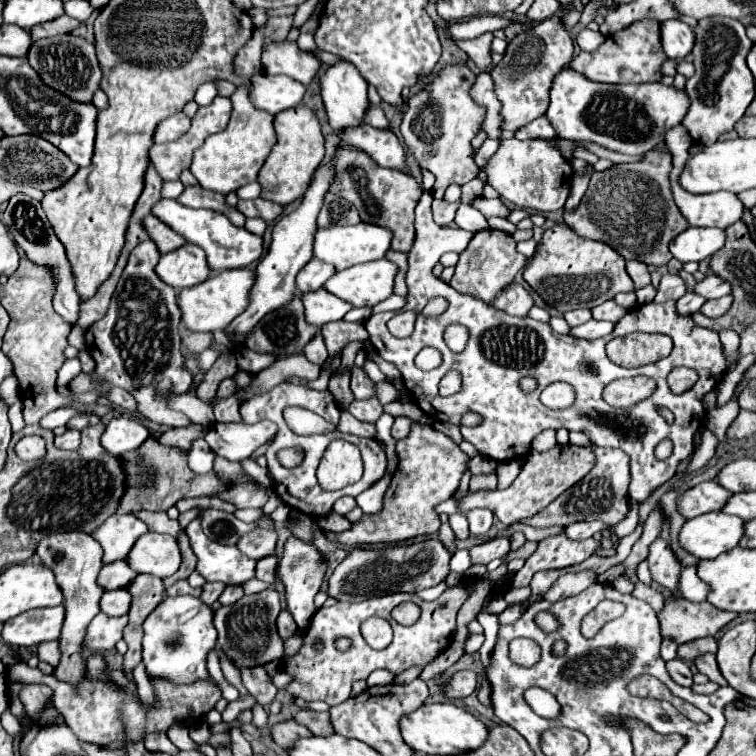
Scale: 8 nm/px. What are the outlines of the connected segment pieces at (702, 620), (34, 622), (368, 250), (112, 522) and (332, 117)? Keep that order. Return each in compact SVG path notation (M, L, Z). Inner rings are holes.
M670 599L664 611L658 613L662 635L674 639L678 645L716 635L734 617L736 613L722 611L708 601L692 603L688 599Z
M64 607L34 609L14 619L8 619L2 629L2 639L12 647L32 647L60 637L64 623Z
M358 223L358 225L342 225L342 227L328 227L328 229L318 229L316 241L314 241L314 257L318 257L324 263L330 263L338 267L338 271L348 269L358 263L368 263L368 261L378 261L386 257L388 249L392 243L392 231L380 225L370 225L370 223Z
M112 515L98 531L94 539L104 549L104 563L126 559L138 537L148 531L148 525L136 515Z
M352 63L332 65L322 75L320 85L330 127L336 133L364 125L364 115L370 109L368 83Z

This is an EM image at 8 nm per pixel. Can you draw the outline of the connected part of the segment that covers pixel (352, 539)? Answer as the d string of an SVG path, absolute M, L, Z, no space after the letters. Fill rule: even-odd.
M412 423L412 429L406 439L396 443L396 453L400 463L393 474L388 495L384 497L384 509L378 515L364 515L360 523L354 523L352 529L338 533L342 545L364 545L364 543L398 543L418 535L432 535L440 527L434 507L454 495L460 485L462 473L468 469L468 455L444 433L422 423Z

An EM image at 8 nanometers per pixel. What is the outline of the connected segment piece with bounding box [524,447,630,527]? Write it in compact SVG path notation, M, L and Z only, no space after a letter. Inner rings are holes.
M594 447L596 463L588 475L584 475L576 485L566 489L558 499L554 499L544 511L526 519L524 523L532 527L566 527L576 521L598 519L602 523L620 523L628 513L628 483L630 483L630 457L620 449Z

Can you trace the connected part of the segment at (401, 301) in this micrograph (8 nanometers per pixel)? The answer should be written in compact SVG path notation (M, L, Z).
M392 295L390 299L374 305L374 307L372 307L372 313L380 313L380 311L400 311L404 305L406 305L406 299L404 299L404 297Z

